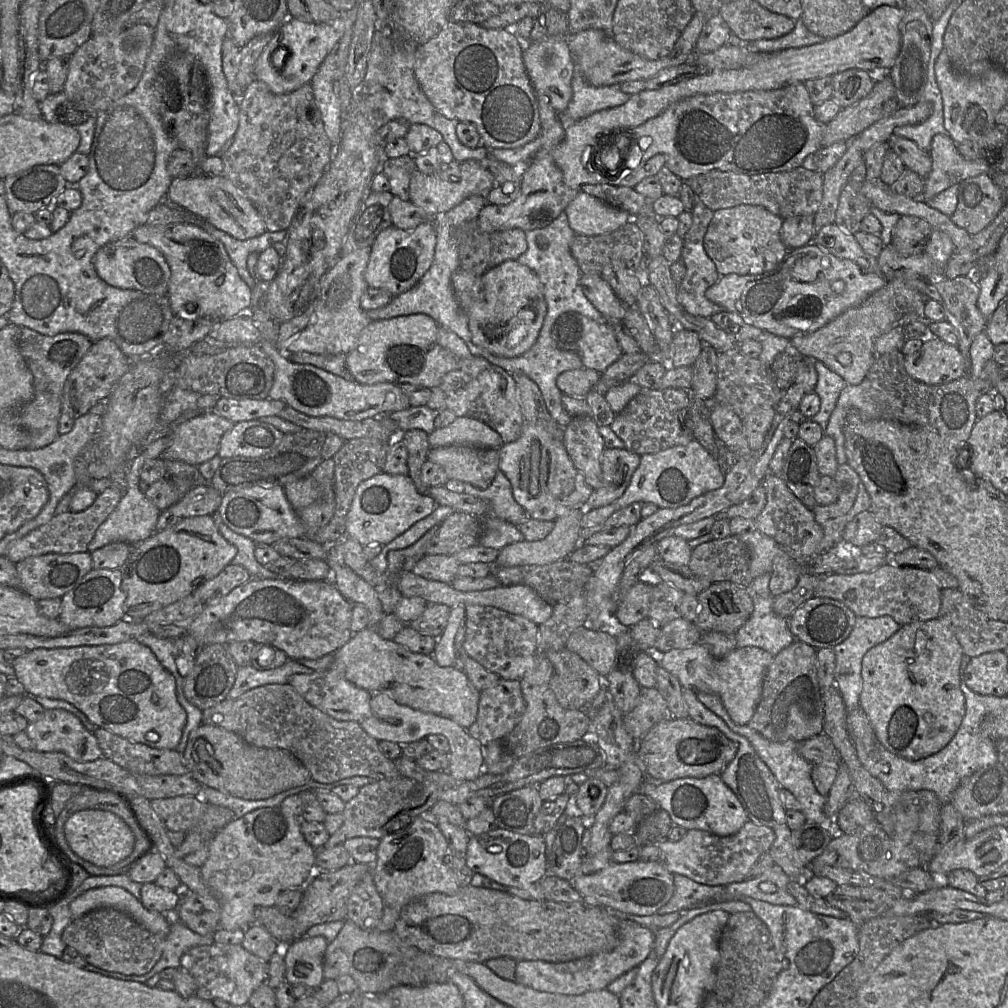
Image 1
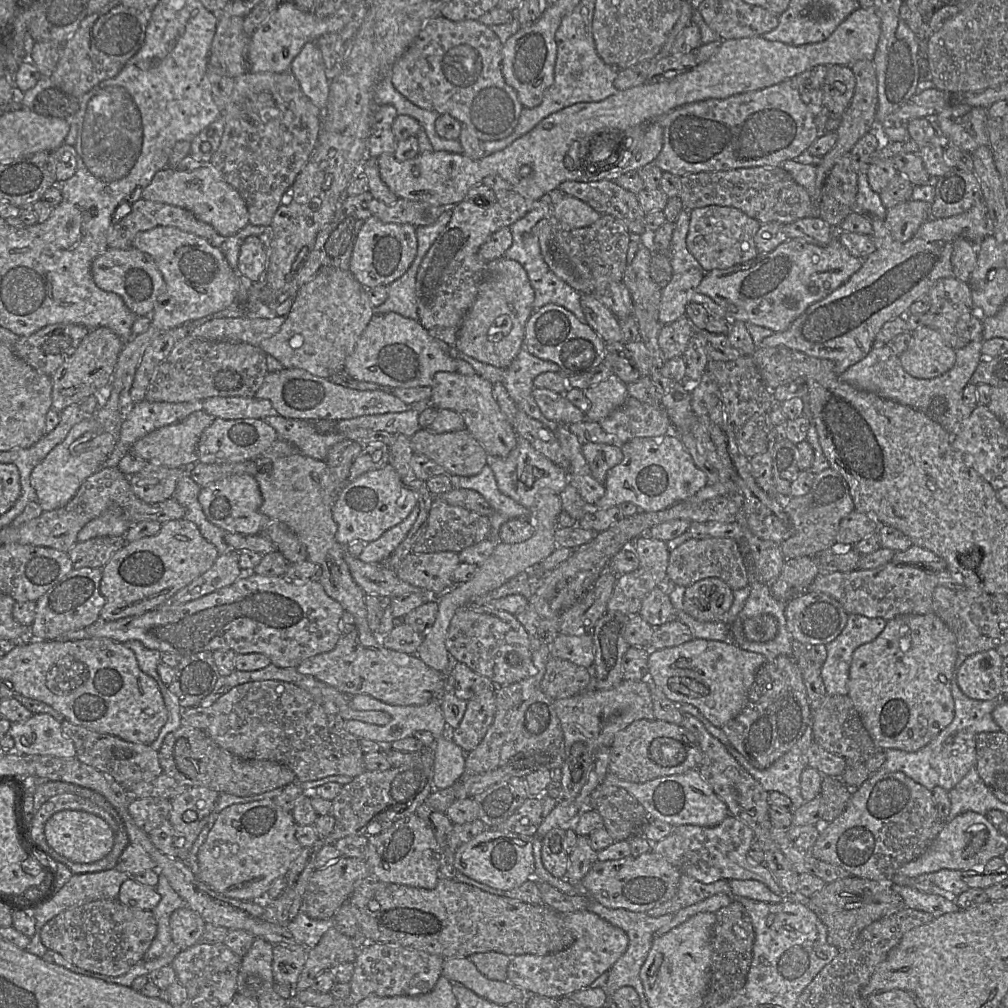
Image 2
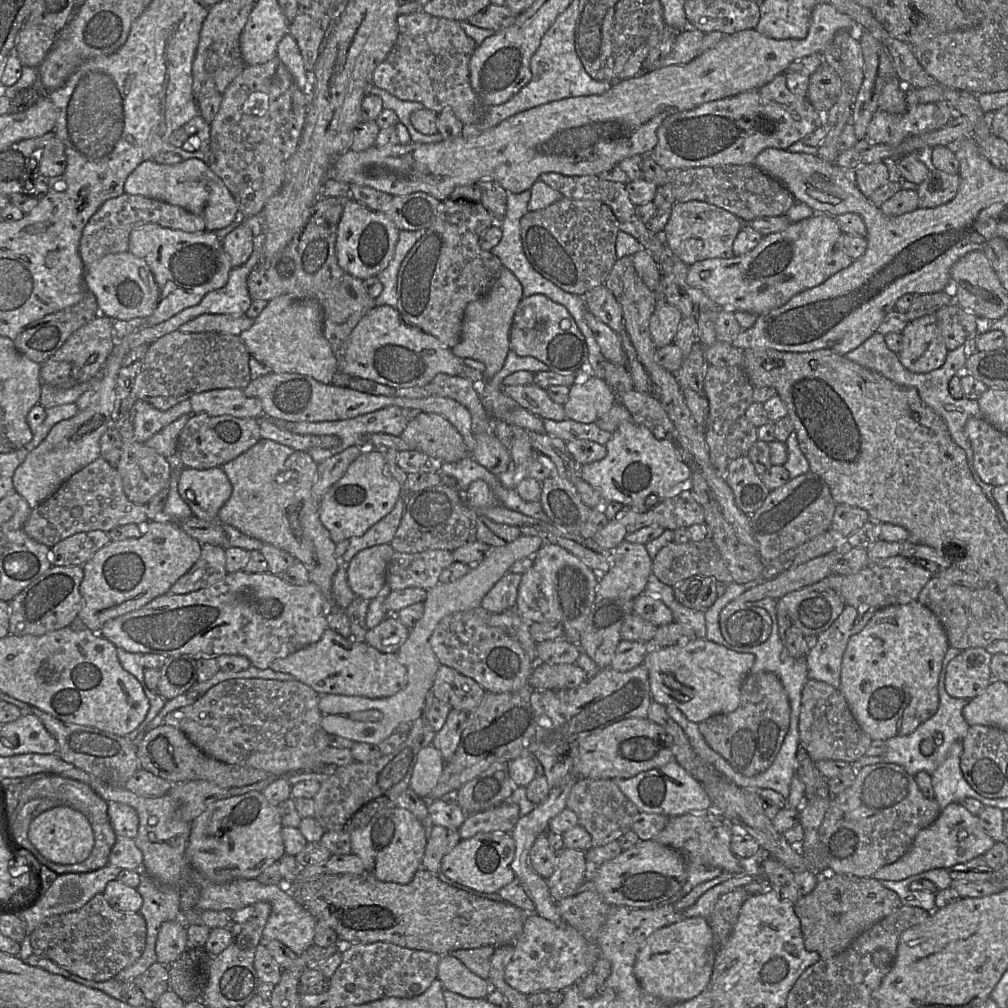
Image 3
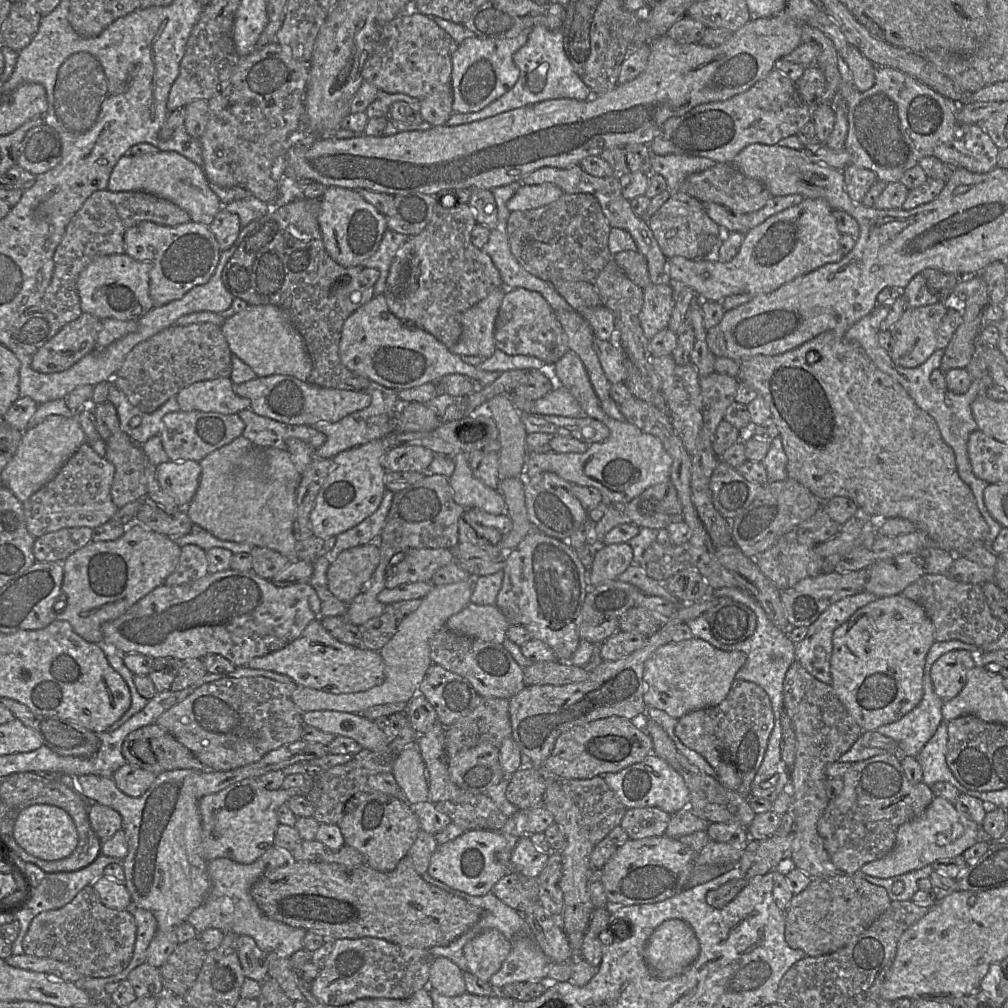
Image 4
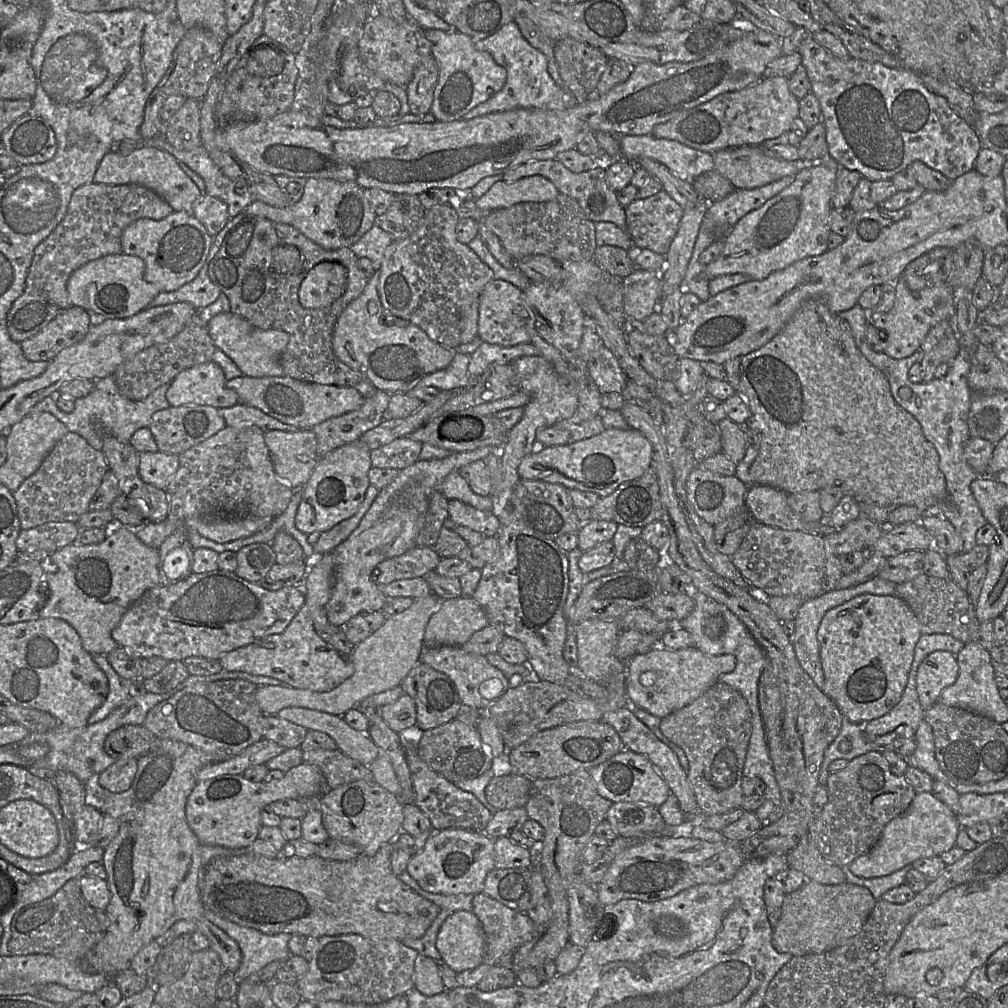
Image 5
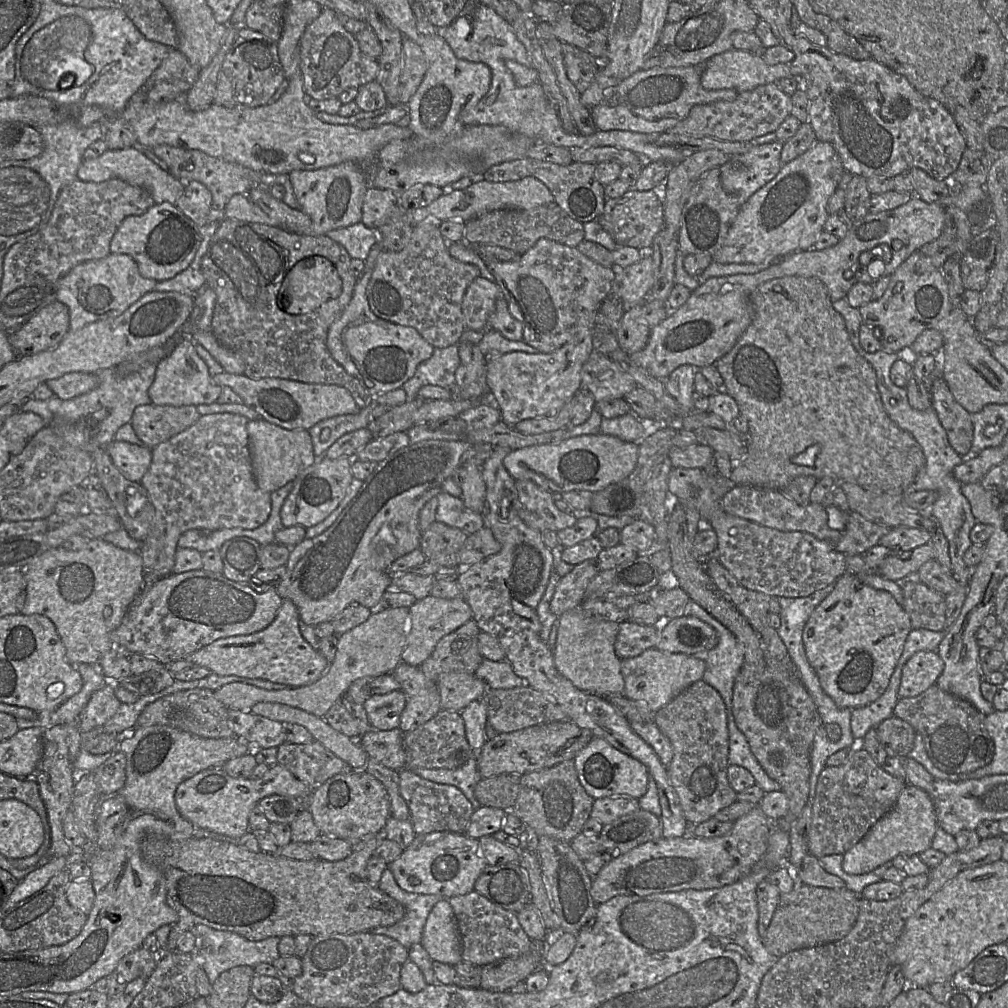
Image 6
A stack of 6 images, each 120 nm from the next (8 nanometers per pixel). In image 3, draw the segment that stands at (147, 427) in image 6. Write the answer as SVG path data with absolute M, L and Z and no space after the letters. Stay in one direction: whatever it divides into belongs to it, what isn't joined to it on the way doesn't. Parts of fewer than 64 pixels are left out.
M193 413L179 435L177 453L185 467L194 469L222 468L224 464L248 451L261 439L259 422L255 418Z

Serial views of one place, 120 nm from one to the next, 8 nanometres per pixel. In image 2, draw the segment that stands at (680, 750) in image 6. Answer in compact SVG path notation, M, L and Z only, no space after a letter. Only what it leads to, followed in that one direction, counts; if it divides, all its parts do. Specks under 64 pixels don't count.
M779 655L757 670L746 706L722 730L729 744L753 767L765 769L798 742L811 721L812 710L801 670L792 657Z

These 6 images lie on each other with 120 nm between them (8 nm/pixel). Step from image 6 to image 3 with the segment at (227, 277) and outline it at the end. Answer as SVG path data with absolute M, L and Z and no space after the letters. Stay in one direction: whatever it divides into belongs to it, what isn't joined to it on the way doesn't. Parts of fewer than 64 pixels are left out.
M350 195L319 197L302 230L271 260L260 259L247 277L248 292L253 300L269 301L281 295L290 295L296 299L312 299L320 304L323 310L323 334L338 362L338 370L331 381L331 385L336 387L347 387L353 378L342 371L350 334L360 319L376 306L363 280L345 272L337 260L337 225L350 199Z

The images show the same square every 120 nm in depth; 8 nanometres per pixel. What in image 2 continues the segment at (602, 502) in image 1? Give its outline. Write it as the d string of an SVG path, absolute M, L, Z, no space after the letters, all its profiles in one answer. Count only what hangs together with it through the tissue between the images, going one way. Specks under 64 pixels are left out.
M585 443L582 445L582 453L593 476L602 484L608 471L623 460L621 447L604 443Z

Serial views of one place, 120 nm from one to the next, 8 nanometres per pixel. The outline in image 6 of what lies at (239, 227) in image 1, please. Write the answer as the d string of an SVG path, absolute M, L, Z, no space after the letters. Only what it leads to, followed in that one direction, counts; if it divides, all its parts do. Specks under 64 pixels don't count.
M134 148L108 149L97 157L84 159L78 169L77 176L81 180L94 182L102 182L112 178L123 179L146 189L156 203L169 202L175 205L184 190L184 184L176 177Z

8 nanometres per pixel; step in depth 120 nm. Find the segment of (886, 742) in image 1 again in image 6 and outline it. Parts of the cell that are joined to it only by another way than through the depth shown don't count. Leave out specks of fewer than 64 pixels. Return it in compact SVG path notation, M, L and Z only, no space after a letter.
M846 571L811 613L802 640L824 692L839 707L852 710L885 692L912 629L909 615L889 592L875 589Z

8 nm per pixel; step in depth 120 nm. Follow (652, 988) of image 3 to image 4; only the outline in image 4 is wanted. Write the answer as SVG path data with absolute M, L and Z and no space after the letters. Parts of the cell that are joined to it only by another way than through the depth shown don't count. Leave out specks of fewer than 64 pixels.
M680 919L664 921L658 926L645 944L644 958L651 973L660 979L681 974L698 957L700 944L693 929Z

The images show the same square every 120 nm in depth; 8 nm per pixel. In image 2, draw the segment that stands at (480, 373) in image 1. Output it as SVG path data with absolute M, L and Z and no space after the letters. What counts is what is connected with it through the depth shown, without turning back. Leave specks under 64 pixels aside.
M438 372L432 385L432 406L458 413L466 429L483 446L489 457L506 457L517 445L518 435L502 413L493 396L493 383L480 375L463 375L458 372Z

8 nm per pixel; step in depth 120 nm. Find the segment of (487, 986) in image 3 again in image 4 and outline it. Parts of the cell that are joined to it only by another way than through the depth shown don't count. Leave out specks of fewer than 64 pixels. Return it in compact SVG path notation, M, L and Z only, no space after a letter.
M445 957L434 958L430 969L428 987L448 997L467 993L464 972Z

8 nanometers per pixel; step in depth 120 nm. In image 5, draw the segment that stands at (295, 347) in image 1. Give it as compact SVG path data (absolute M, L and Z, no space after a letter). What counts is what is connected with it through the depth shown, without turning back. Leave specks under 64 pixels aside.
M230 311L215 315L208 321L208 332L216 346L249 377L283 376L280 356L287 347L289 335L281 330L251 326L241 316Z

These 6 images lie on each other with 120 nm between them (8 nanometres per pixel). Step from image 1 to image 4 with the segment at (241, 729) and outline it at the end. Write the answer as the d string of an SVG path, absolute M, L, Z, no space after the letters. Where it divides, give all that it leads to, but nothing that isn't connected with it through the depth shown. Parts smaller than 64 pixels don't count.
M260 676L223 678L205 683L156 720L156 725L171 733L188 748L207 770L233 770L259 761L268 752L301 740L303 711L292 700L297 683L281 683Z

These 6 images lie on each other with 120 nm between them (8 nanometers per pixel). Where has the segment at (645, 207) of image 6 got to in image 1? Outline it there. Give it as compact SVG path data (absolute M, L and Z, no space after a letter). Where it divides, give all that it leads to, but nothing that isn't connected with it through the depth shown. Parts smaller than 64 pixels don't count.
M741 204L714 211L704 236L704 248L720 276L761 275L774 270L789 251L780 238L784 219L762 206Z

